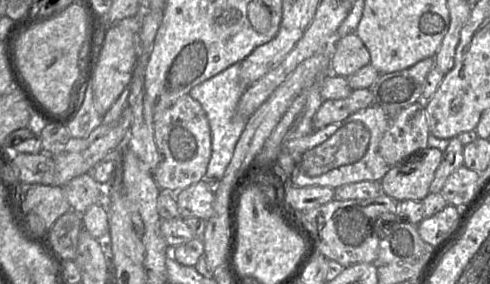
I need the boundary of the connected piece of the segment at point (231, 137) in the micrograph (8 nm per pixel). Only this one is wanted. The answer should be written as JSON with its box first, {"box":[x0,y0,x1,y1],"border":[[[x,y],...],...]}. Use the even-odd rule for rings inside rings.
{"box":[189,62,248,181],"border":[[[236,62],[220,73],[198,84],[191,89],[189,95],[202,106],[211,132],[211,157],[206,170],[204,181],[215,178],[220,180],[233,156],[235,146],[245,128],[248,119],[243,118],[237,112],[237,105],[246,89],[240,81],[240,62]]]}

